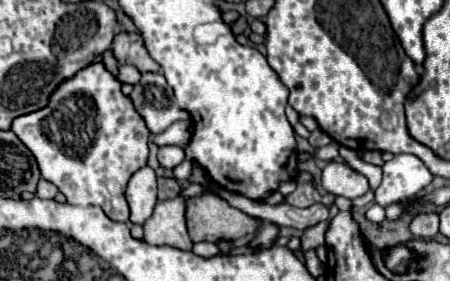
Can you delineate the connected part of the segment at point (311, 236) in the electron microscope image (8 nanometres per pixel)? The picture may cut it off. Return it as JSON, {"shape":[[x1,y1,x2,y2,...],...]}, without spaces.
{"shape":[[321,222,321,224,305,230,303,236,301,236,303,248,309,250,309,248,315,248,315,246,325,246,325,232,327,232,327,228,329,228,329,222]]}

